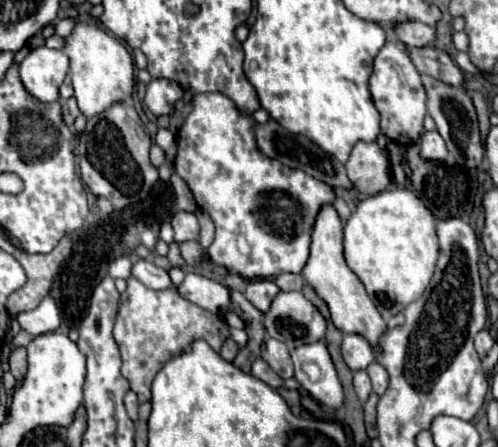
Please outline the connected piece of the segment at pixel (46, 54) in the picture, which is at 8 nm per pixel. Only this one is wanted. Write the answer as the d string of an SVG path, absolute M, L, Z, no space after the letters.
M37 47L33 49L19 67L25 89L39 101L57 101L59 87L69 71L69 57L59 49Z

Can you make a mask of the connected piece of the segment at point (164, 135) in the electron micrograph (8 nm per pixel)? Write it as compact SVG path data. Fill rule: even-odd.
M159 129L157 133L157 145L161 145L161 149L167 153L167 157L175 153L175 135L169 129Z

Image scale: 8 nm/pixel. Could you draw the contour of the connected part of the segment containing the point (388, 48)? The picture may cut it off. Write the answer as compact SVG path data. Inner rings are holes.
M389 41L379 55L375 57L375 69L369 77L369 91L373 103L381 115L381 131L385 137L399 145L413 145L419 141L423 133L423 119L427 115L425 109L425 89L421 77L411 63L405 47L401 43Z

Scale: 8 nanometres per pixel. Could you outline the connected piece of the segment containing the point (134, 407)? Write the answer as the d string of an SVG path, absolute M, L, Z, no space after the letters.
M129 391L129 393L125 395L125 407L127 407L129 417L131 417L133 421L137 421L139 403L137 403L137 395L135 395L133 391Z

